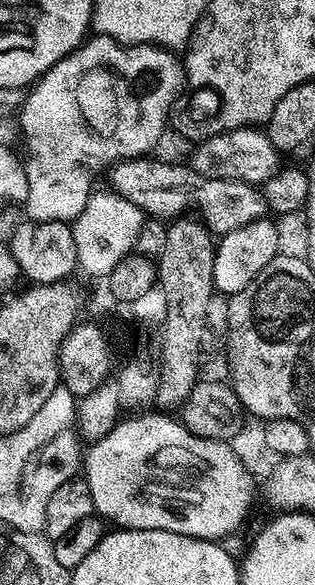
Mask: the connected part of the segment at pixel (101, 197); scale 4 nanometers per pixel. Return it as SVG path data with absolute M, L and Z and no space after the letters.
M91 192L84 211L80 211L80 215L72 223L72 228L76 239L78 269L90 277L105 279L112 267L120 263L120 259L134 252L134 244L144 224L144 214L136 203L132 203L119 193L98 192Z

